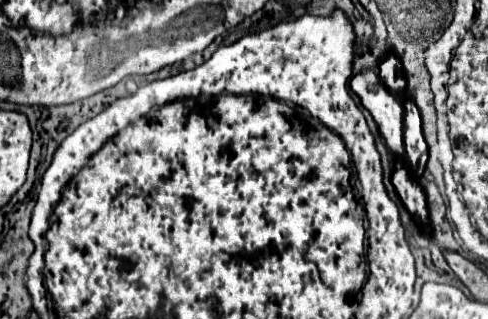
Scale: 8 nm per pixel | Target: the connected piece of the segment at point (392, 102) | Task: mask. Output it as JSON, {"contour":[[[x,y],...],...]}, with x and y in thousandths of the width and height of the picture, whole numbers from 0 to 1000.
{"contour":[[[744,216],[719,248],[719,279],[736,298],[744,335],[764,361],[777,392],[781,429],[789,436],[801,480],[814,492],[830,486],[826,448],[826,329],[793,273],[785,273],[773,223]]]}

